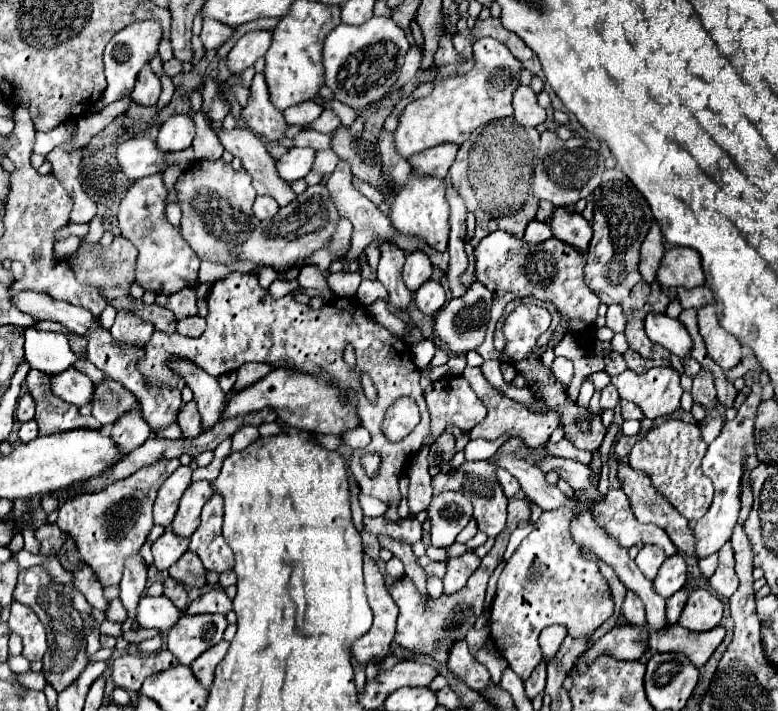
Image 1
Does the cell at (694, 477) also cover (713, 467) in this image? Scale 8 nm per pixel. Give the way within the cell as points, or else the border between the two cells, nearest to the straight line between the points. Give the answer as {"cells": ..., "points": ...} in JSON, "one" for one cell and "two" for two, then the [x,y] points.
{"cells":"two","points":[[697,521],[704,514],[708,513],[713,502],[713,482],[704,474],[701,467],[708,445]]}

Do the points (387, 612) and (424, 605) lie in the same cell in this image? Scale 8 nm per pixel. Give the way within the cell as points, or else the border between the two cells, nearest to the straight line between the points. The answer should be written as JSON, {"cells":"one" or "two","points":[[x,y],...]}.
{"cells":"two","points":[[389,582],[387,585],[388,592],[392,595],[396,606],[399,608],[394,644]]}

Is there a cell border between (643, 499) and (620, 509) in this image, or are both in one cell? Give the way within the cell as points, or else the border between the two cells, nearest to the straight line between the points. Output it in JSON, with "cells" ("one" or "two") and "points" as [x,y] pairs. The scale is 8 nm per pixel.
{"cells":"two","points":[[620,488],[628,497],[636,520],[641,523],[652,523],[660,526],[676,545],[677,550]]}

